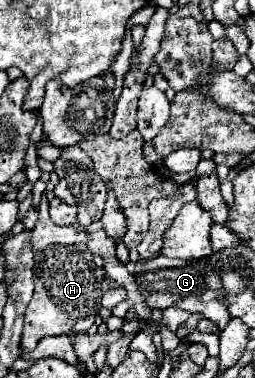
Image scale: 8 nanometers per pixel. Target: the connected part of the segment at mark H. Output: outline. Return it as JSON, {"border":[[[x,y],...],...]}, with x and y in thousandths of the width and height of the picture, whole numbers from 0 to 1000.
{"border":[[[325,646],[184,651],[137,672],[129,704],[137,778],[98,820],[98,868],[82,894],[90,926],[129,926],[176,889],[341,878],[396,820],[396,783],[420,757],[420,725],[365,693],[357,661]]]}

